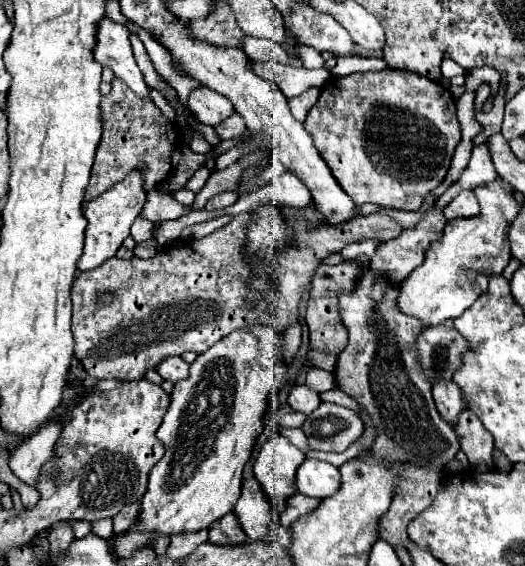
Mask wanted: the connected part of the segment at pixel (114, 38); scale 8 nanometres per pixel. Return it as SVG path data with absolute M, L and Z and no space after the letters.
M107 17L99 21L99 37L93 49L93 57L103 67L109 67L115 77L125 81L139 97L149 97L147 83L143 81L143 75L133 57L129 31L121 23L115 23Z

